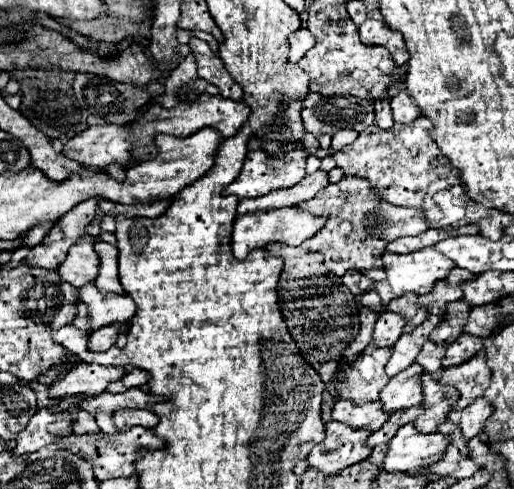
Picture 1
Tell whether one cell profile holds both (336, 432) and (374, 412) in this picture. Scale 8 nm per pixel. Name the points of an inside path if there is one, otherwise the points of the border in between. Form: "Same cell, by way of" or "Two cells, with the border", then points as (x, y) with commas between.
Two cells, with the border (334, 420), (343, 422), (345, 423), (345, 425), (349, 425), (349, 427), (369, 428), (372, 432)

